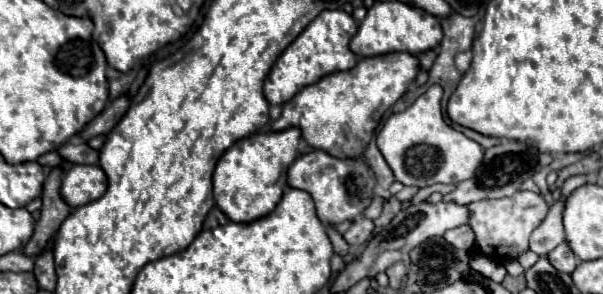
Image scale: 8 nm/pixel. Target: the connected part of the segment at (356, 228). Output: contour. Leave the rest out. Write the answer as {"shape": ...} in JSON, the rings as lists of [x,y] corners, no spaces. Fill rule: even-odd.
{"shape":[[[360,216],[360,218],[354,220],[352,228],[344,234],[344,238],[348,240],[350,246],[362,246],[362,244],[366,244],[370,240],[372,232],[374,232],[374,222],[364,218],[364,216]]]}

